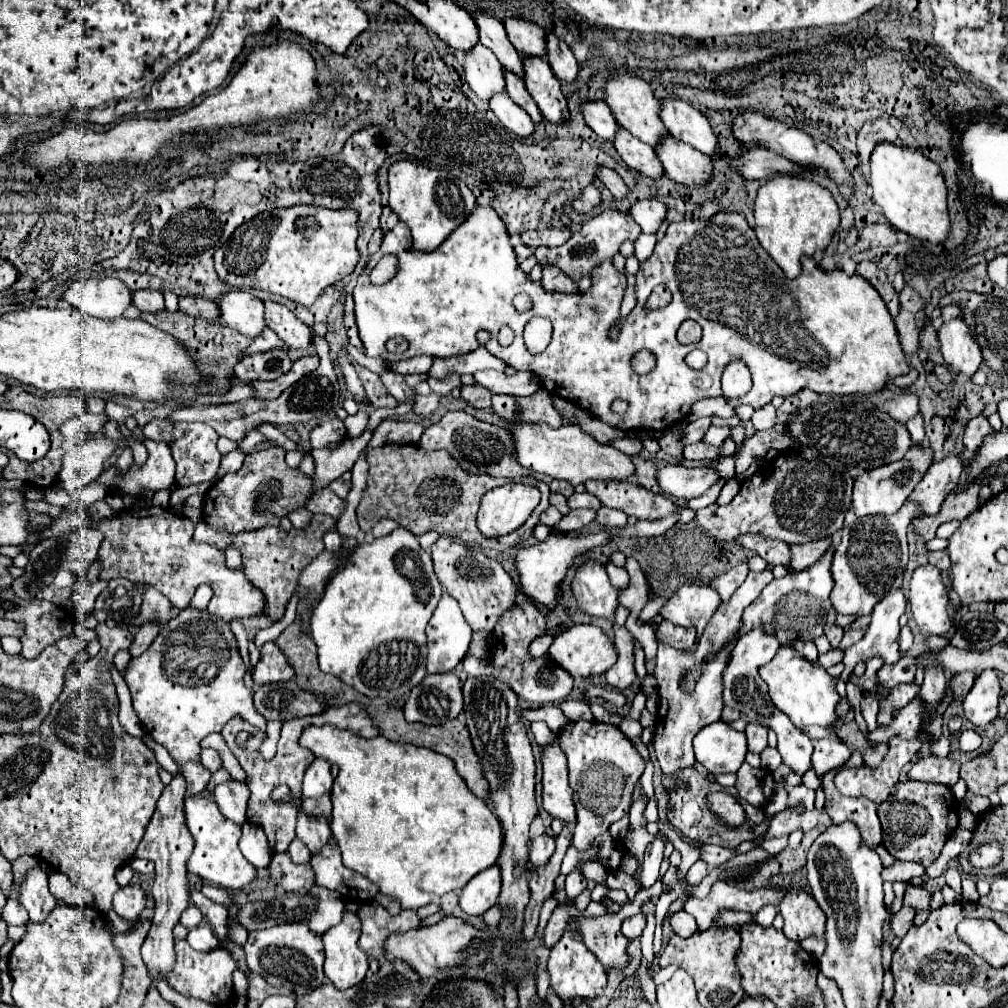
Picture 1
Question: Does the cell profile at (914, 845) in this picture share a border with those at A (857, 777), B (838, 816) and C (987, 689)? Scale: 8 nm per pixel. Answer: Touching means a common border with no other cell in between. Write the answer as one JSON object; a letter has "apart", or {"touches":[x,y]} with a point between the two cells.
{"A":{"touches":[890,794]},"B":{"touches":[881,834]},"C":"apart"}

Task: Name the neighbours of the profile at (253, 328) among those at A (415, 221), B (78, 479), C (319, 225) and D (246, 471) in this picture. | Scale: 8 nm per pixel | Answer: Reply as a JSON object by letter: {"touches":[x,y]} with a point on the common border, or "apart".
{"A":"apart","B":"apart","C":{"touches":[240,288]},"D":"apart"}

